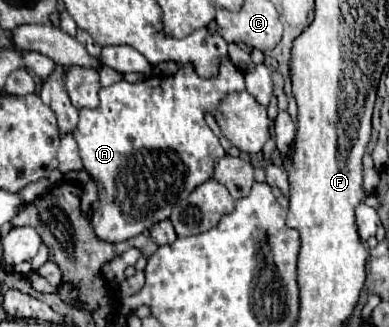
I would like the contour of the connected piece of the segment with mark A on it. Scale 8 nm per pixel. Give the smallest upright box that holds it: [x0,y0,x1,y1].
[73,62,243,244]

